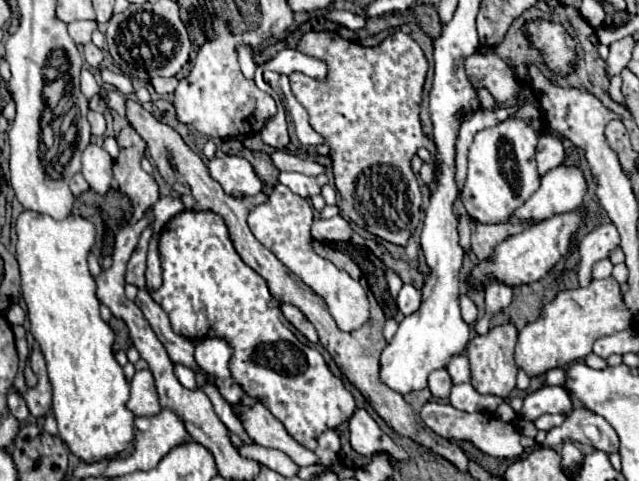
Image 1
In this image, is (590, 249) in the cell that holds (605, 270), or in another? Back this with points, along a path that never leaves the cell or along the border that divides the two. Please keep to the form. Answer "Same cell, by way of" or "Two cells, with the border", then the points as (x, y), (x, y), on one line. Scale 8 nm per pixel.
Two cells, with the border (592, 280), (593, 265), (597, 261), (600, 261), (601, 259), (608, 258)

